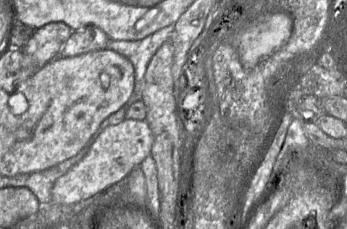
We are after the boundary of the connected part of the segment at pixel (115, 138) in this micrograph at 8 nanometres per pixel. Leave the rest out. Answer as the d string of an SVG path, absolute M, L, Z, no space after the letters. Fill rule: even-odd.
M125 119L105 128L91 144L84 158L56 180L52 199L57 204L74 204L124 181L151 154L154 135L146 120Z

